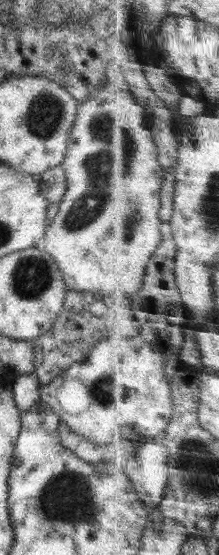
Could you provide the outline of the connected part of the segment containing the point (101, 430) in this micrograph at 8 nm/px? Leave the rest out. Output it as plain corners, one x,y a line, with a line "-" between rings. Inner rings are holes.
111,336
101,339
82,360
72,363
50,383
41,384
39,399
74,433
94,443
108,444
118,440
145,440
166,435
176,409
173,387
166,379
166,356
156,351
144,337

